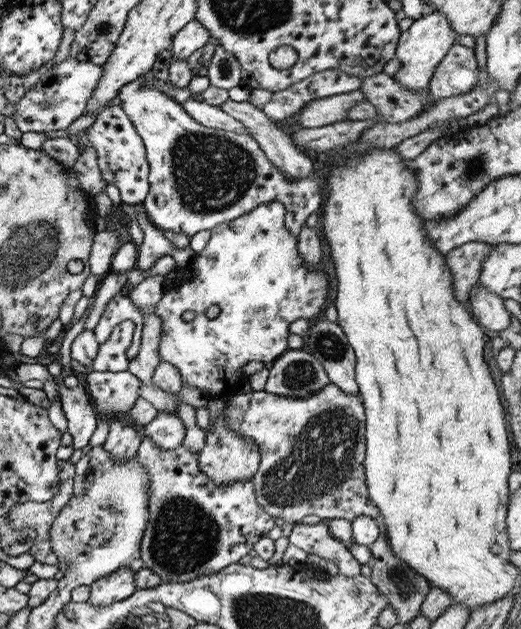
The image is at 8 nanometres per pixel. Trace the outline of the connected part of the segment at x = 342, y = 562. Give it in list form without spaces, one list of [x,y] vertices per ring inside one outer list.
[[[307,522],[299,523],[289,533],[290,543],[306,551],[306,553],[319,555],[323,559],[335,562],[339,567],[338,574],[356,576],[360,574],[361,563],[339,540],[329,535],[328,526],[325,523],[317,525]]]

